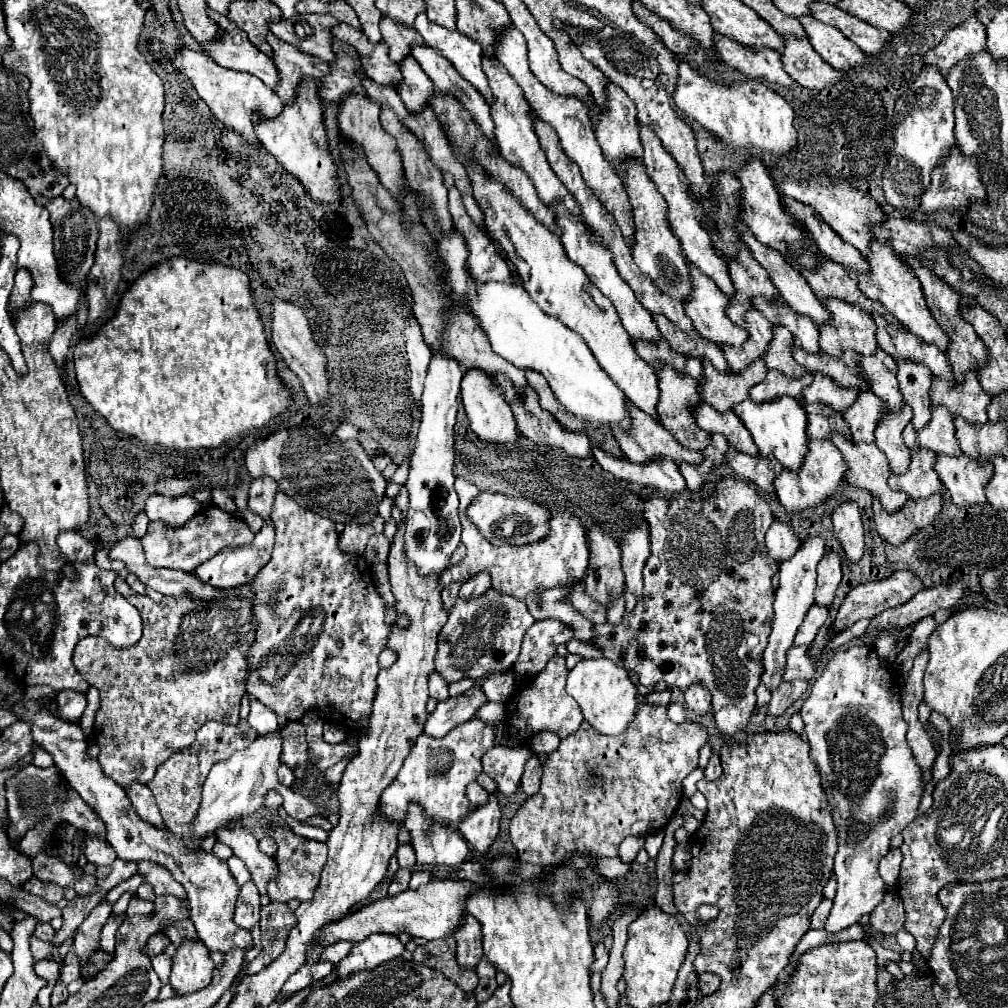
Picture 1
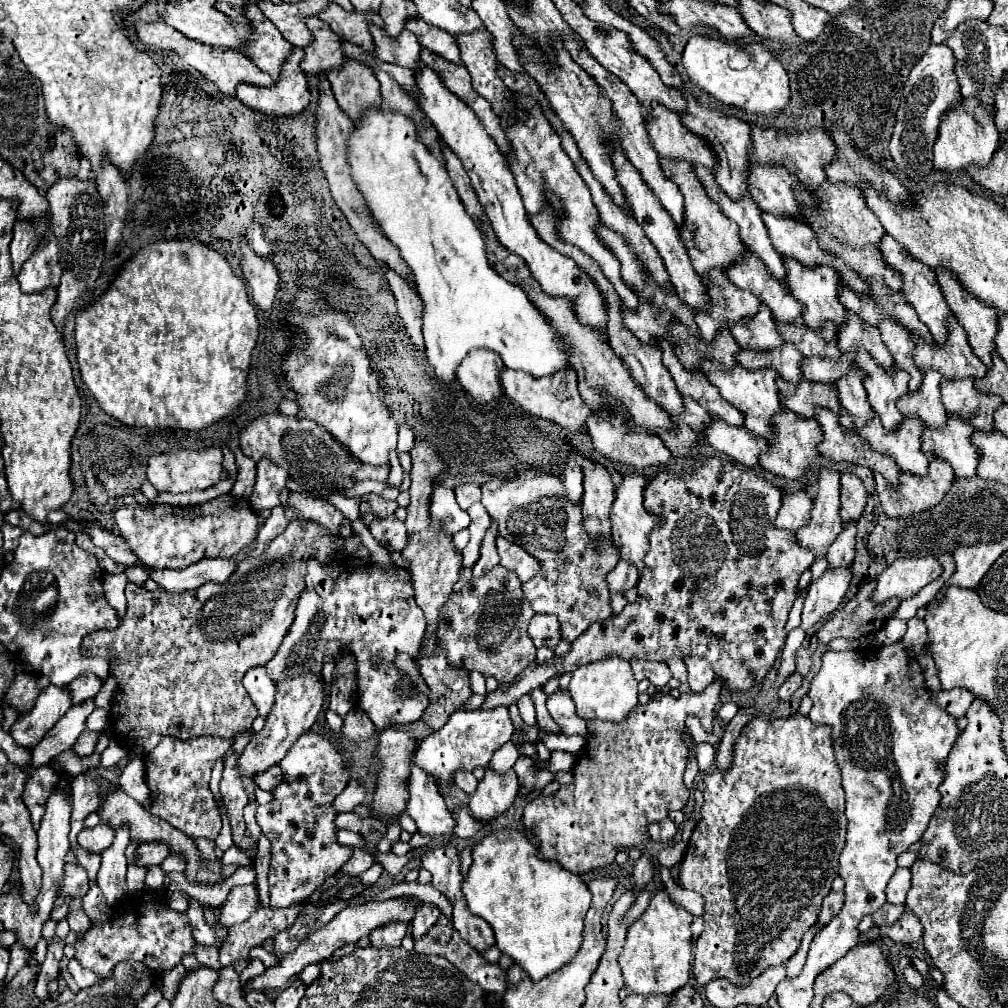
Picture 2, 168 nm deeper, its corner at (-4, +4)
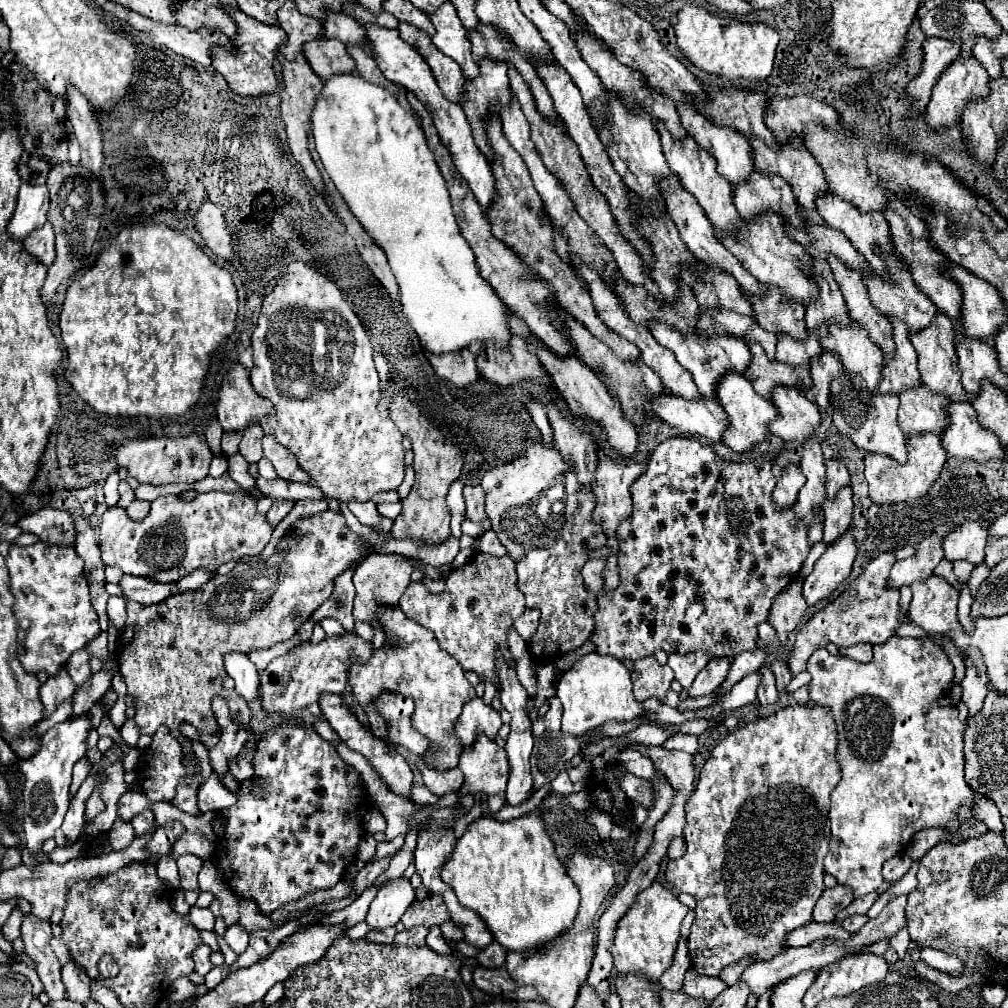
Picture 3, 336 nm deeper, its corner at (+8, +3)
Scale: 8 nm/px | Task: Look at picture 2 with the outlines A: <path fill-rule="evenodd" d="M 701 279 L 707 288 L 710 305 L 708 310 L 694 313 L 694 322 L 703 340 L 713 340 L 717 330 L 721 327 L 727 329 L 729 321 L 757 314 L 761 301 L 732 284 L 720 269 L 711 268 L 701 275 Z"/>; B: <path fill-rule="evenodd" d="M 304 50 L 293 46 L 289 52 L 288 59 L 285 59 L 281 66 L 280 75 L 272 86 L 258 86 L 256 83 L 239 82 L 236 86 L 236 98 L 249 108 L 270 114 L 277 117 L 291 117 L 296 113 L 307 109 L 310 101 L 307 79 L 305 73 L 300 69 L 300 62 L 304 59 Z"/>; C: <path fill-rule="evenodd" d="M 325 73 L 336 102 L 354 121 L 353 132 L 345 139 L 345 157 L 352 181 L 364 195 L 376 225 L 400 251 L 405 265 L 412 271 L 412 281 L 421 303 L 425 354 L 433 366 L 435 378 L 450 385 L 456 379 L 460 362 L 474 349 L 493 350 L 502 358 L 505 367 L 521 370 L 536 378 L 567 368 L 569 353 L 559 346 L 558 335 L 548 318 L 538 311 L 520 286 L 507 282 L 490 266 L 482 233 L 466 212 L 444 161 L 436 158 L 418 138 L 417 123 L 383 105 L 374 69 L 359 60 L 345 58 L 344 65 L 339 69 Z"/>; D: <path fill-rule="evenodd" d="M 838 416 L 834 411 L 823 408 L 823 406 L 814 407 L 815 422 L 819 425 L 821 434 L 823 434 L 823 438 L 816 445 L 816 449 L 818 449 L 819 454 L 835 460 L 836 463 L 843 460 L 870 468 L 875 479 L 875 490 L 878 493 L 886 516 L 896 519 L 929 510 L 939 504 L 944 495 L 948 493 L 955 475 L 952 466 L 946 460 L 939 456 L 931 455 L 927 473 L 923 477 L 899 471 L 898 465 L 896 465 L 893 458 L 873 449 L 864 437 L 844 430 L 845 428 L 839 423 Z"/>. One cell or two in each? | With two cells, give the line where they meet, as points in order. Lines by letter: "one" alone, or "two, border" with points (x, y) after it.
A: one
B: one
C: two, border (382, 105), (376, 108), (368, 107), (354, 122)
D: two, border (873, 471), (876, 470), (889, 483), (894, 485), (897, 483), (899, 471)

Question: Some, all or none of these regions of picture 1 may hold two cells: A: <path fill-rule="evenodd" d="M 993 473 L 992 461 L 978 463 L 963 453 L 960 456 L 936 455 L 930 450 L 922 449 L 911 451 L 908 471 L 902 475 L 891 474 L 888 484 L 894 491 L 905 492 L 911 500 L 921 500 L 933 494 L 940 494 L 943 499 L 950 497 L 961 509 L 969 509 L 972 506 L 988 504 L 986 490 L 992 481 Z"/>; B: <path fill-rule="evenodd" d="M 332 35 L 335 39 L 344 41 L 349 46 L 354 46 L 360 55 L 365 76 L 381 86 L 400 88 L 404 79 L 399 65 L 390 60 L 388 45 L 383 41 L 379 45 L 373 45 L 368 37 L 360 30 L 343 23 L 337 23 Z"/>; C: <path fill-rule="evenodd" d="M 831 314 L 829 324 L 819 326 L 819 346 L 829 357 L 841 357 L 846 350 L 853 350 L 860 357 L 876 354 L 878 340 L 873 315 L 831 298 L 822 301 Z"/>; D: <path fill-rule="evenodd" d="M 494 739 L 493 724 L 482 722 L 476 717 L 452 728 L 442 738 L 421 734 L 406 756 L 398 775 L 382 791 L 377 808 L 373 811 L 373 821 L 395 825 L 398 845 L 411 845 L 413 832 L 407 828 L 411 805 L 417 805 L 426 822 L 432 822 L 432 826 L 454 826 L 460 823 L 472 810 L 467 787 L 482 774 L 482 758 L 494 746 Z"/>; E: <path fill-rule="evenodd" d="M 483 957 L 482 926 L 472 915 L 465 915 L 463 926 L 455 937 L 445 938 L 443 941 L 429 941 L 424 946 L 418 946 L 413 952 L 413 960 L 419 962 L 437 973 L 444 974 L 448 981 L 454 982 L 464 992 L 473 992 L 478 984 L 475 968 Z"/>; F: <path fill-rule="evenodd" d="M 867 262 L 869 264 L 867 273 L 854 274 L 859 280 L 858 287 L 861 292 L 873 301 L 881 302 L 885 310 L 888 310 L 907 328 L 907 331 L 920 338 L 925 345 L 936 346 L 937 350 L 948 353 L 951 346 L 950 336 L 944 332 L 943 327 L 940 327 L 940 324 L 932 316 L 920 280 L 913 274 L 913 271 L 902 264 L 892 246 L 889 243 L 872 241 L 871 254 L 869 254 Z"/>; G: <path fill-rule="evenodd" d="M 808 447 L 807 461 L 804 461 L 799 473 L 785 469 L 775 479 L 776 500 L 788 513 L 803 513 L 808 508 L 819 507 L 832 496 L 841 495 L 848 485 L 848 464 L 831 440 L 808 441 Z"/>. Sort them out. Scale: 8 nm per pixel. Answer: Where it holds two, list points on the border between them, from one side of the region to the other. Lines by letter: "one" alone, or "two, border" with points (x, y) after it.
A: two, border (938, 455), (934, 468), (948, 495)
B: one
C: one
D: one
E: two, border (455, 937), (455, 960), (466, 969), (474, 969)
F: one
G: one

